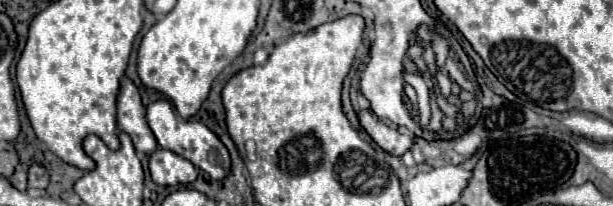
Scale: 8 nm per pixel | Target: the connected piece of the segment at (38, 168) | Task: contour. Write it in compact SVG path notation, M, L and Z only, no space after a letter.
M33 164L29 168L29 188L41 188L45 190L49 186L49 172L41 164Z

